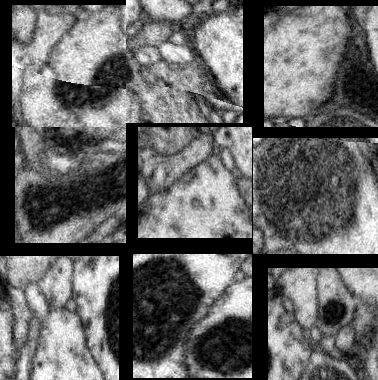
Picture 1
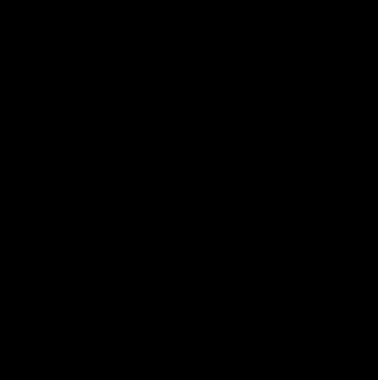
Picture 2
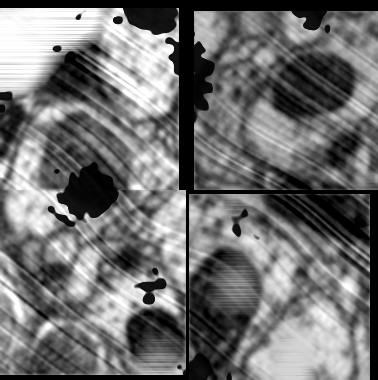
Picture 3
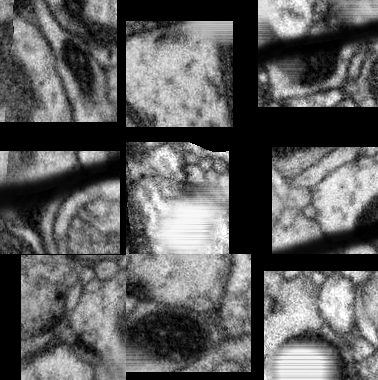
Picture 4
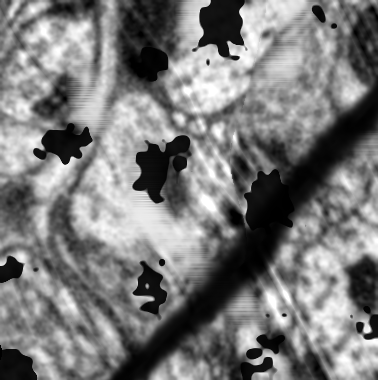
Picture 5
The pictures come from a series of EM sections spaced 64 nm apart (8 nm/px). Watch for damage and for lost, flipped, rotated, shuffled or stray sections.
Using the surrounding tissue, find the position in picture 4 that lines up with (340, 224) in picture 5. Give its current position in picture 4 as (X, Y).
(306, 218)

